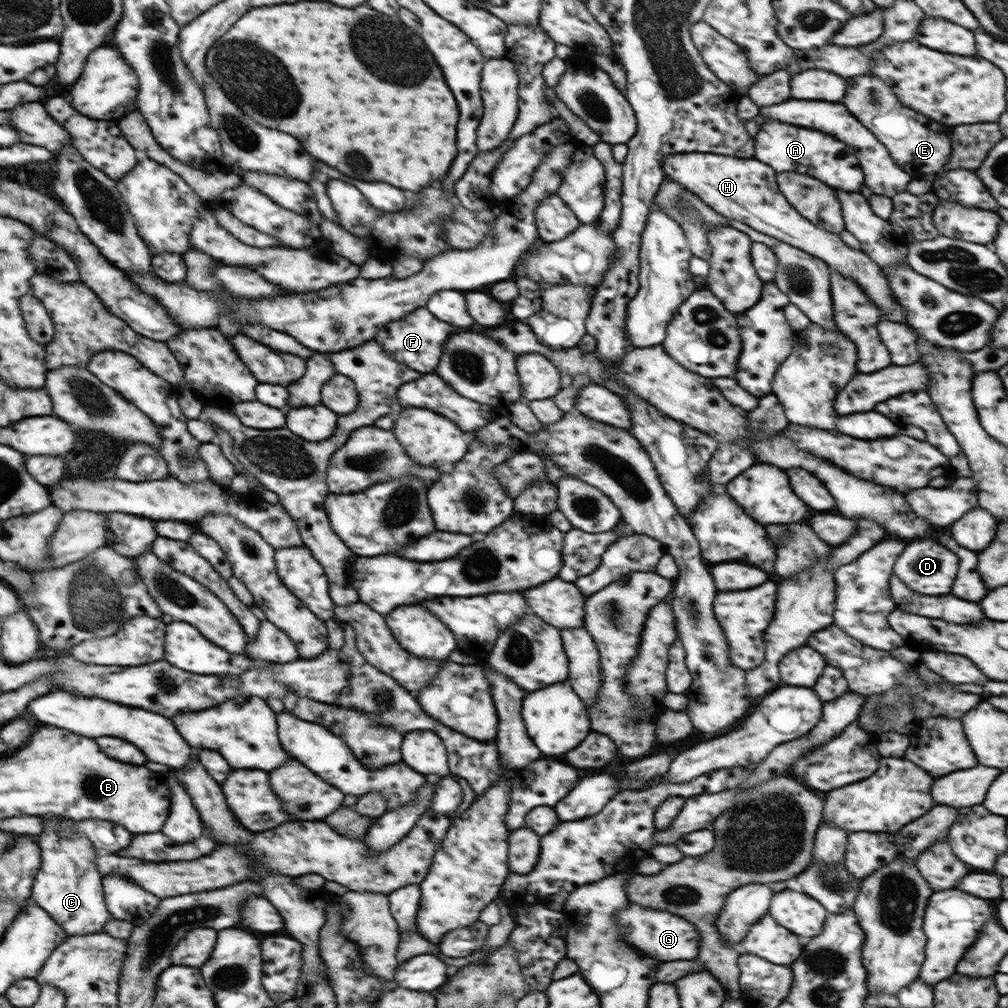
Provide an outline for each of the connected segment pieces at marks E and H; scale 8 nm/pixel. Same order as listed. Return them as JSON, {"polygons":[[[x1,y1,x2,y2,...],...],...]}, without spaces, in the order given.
{"polygons":[[[876,76,848,78,848,92,842,104,850,110,854,118,862,122,862,126,866,126,886,146,890,157,902,170,908,172,912,179,937,174,952,157,951,127,904,106,892,88,888,88,888,85]],[[692,152,667,157,662,162,662,169,665,176,674,179,700,197,721,217,744,222,762,234,777,238,823,260,831,270,846,277,852,277,864,289,868,299,880,307,883,318,904,322,902,306,892,296,883,268,880,268,862,250,846,246,840,239,840,235,828,232,812,224,804,216,800,216,784,195,778,192,777,172,769,164,753,158,742,159,716,153]]]}

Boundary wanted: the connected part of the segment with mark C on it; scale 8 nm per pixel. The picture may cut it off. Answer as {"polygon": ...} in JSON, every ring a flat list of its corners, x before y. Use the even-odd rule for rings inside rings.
{"polygon":[[56,815,41,818,44,820,40,834,40,844,44,844,44,872,40,872,40,880,35,880,30,900,50,915,68,936,104,932,110,914,104,904,103,876,92,842,82,832,76,832,72,819]]}

